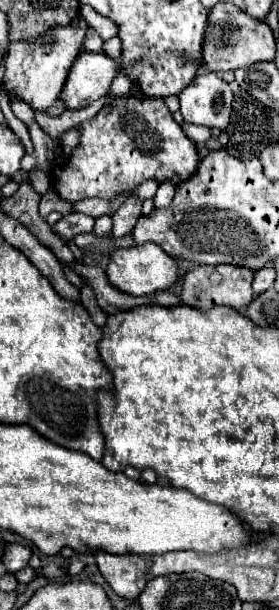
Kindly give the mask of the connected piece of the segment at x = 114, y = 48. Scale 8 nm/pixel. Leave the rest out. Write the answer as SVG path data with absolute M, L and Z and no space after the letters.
M112 37L112 39L104 41L104 45L102 45L102 53L108 55L108 57L112 57L114 61L120 59L120 39L118 39L118 37Z

